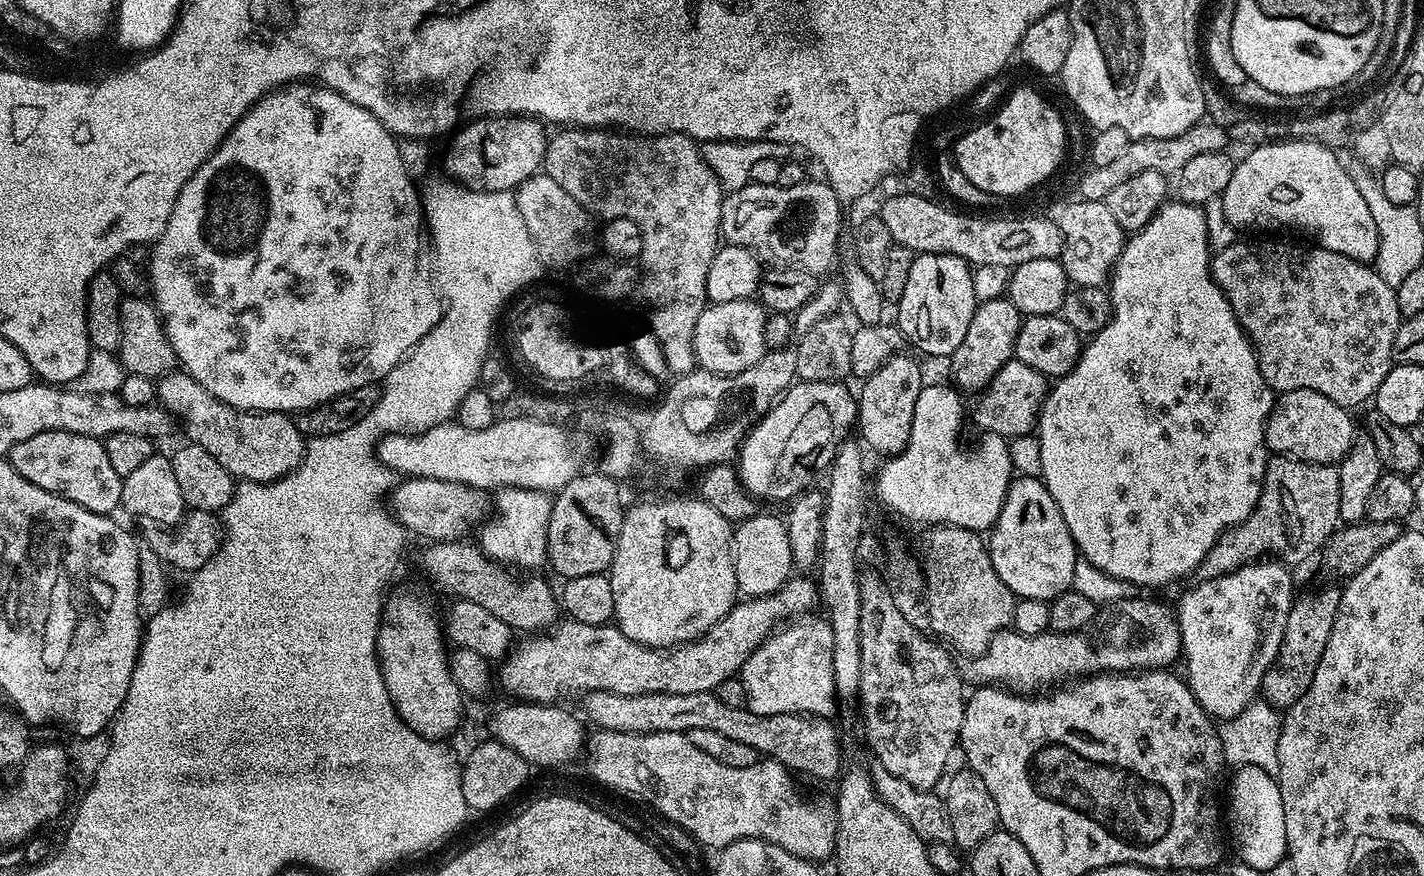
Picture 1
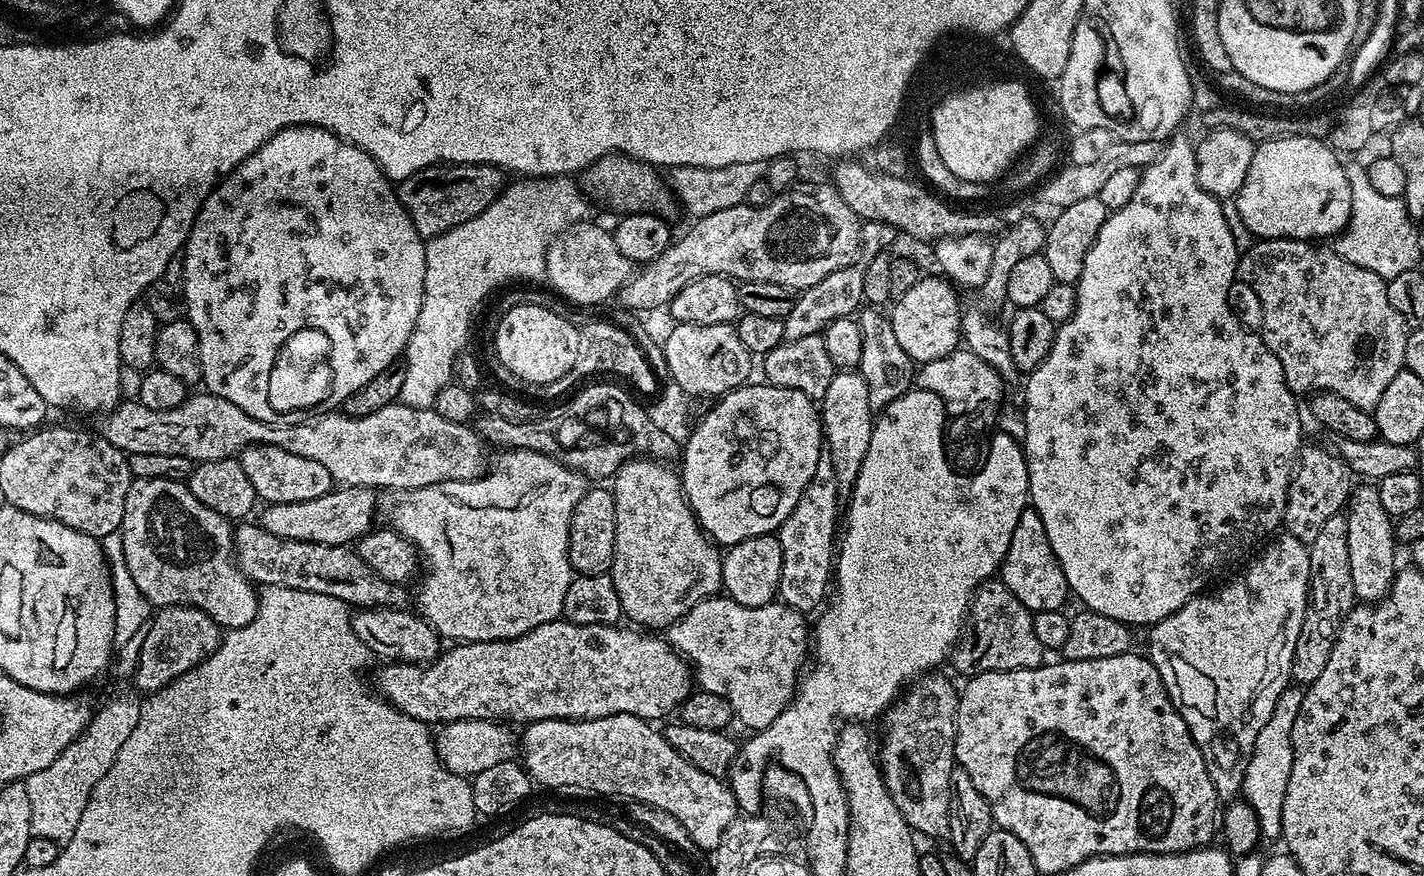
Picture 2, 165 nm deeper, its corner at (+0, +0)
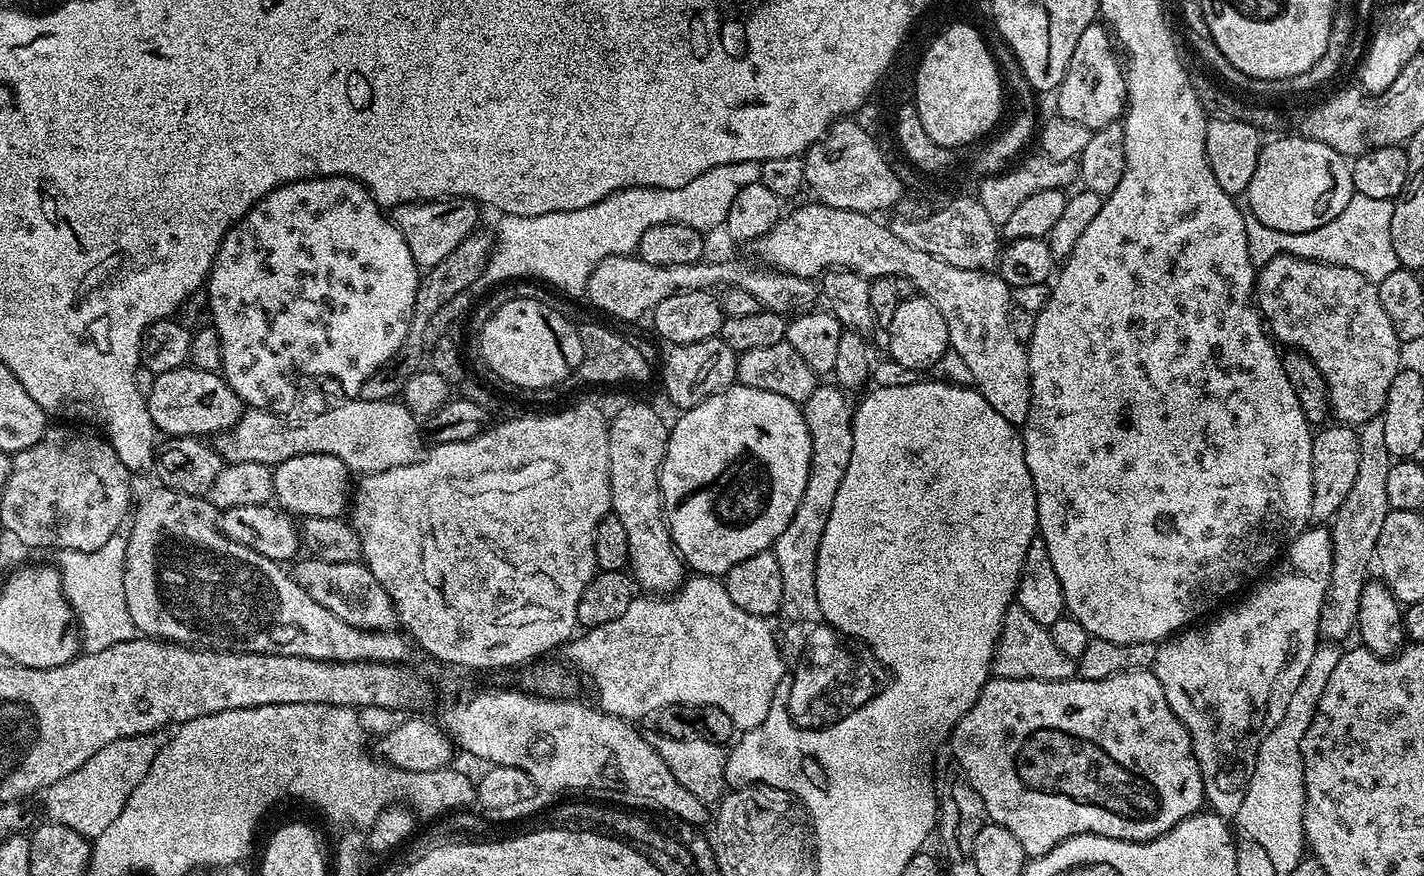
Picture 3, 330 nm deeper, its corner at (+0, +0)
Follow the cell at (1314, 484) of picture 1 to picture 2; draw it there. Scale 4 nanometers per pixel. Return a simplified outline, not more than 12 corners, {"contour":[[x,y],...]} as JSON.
{"contour":[[1305,443],[1283,523],[1310,542],[1354,491],[1335,451]]}

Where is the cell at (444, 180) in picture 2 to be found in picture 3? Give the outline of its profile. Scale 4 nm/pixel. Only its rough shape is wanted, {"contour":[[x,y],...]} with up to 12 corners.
{"contour":[[474,200],[400,204],[390,216],[417,268],[477,231]]}

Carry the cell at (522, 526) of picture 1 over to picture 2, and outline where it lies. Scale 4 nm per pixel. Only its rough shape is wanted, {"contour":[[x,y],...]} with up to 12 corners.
{"contour":[[405,491],[387,523],[428,563],[448,642],[561,619],[572,504],[469,512]]}

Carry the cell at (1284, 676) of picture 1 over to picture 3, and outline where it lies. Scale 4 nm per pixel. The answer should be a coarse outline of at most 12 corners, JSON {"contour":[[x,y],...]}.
{"contour":[[1383,415],[1359,425],[1354,486],[1330,524],[1320,611],[1328,642],[1353,635],[1370,551],[1389,514]]}

